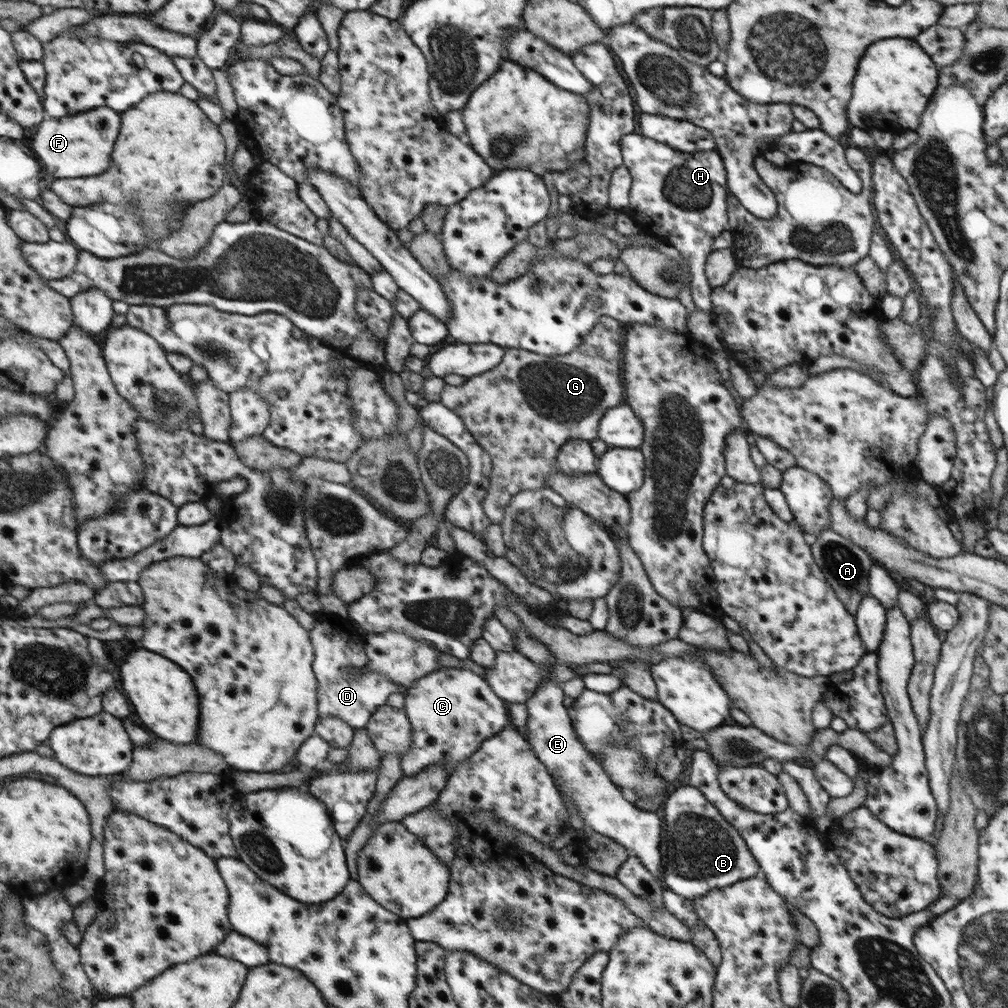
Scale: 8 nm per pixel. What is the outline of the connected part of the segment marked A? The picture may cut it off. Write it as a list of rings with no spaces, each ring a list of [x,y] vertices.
[[[823,531],[815,539],[810,539],[810,546],[816,565],[824,574],[826,582],[834,588],[838,600],[846,606],[846,610],[855,616],[860,600],[869,594],[868,580],[874,565],[873,558],[862,547],[832,531]]]

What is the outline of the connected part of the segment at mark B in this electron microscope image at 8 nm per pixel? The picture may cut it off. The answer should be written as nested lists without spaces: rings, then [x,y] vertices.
[[[694,785],[672,787],[663,800],[660,813],[666,820],[666,846],[670,846],[666,848],[670,870],[666,870],[666,876],[662,874],[662,880],[672,892],[694,900],[711,890],[762,876],[761,865],[744,837]]]

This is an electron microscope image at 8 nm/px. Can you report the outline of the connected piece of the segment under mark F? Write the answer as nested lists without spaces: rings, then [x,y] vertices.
[[[98,108],[65,118],[48,117],[32,140],[35,158],[57,179],[81,179],[106,173],[112,164],[112,152],[122,130],[122,114],[114,108]]]

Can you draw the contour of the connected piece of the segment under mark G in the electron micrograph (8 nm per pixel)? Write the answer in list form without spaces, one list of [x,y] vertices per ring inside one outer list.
[[[604,315],[596,321],[590,334],[582,339],[580,346],[567,355],[544,356],[522,348],[508,348],[500,364],[492,370],[468,377],[459,386],[444,385],[439,402],[458,414],[476,442],[492,457],[492,484],[483,501],[483,509],[493,524],[502,523],[505,509],[516,494],[548,488],[546,478],[556,472],[558,452],[562,444],[576,438],[588,443],[599,438],[600,422],[605,412],[624,400],[624,382],[620,368],[622,344],[624,330],[620,322]]]

